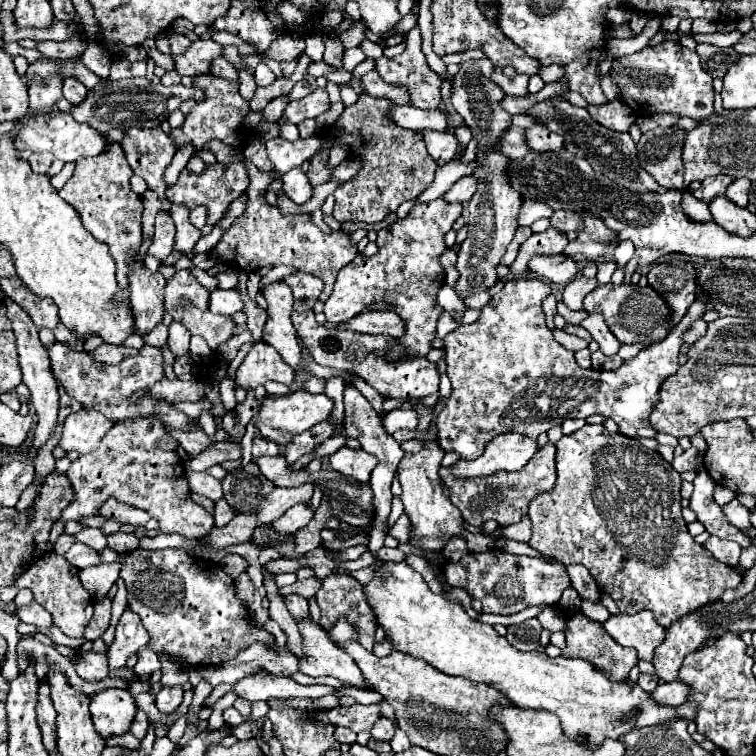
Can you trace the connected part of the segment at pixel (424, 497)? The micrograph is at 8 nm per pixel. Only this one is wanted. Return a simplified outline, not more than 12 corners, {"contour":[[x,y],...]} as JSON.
{"contour":[[438,440],[398,464],[410,544],[442,552],[462,534],[470,552],[496,540],[462,528],[438,476]]}

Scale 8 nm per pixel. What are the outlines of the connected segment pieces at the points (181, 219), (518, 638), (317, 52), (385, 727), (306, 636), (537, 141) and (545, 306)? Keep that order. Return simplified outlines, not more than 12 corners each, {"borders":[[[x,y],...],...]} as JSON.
{"borders":[[[184,206],[170,208],[176,224],[174,250],[194,256],[202,236]],[[538,618],[508,626],[506,640],[518,650],[538,650]],[[322,32],[308,34],[306,52],[314,62],[324,54]],[[382,718],[374,728],[376,740],[390,742],[394,736],[394,722]],[[310,616],[302,636],[300,672],[364,686],[356,662]],[[536,124],[526,128],[526,146],[534,152],[562,150],[562,138]],[[552,294],[542,302],[546,326],[554,330],[556,298]]]}

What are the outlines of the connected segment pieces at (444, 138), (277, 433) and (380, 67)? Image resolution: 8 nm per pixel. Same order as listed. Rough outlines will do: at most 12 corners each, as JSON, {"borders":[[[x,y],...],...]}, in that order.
{"borders":[[[436,130],[418,132],[428,154],[450,162],[458,154],[456,136]],[[296,390],[266,396],[256,428],[284,450],[288,438],[324,422],[334,402]],[[416,24],[396,58],[378,58],[388,84],[416,108],[438,108],[442,80],[428,68]]]}

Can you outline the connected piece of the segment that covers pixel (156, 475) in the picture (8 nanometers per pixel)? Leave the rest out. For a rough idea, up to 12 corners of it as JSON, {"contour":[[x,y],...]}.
{"contour":[[158,418],[116,422],[68,468],[64,520],[108,498],[158,520],[162,534],[206,538],[178,442]]}

